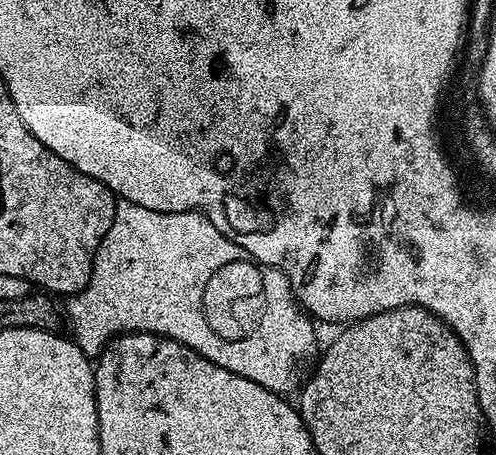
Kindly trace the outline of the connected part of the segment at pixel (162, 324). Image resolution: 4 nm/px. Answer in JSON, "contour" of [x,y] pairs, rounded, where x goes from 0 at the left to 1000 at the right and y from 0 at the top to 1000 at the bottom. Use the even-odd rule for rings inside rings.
{"contour":[[[240,437],[228,468],[228,495],[220,495],[220,512],[212,512],[192,558],[175,633],[133,659],[131,692],[133,699],[135,692],[143,699],[141,734],[147,738],[149,760],[177,785],[198,785],[234,736],[258,727],[290,727],[357,749],[389,767],[405,785],[429,793],[429,802],[446,802],[446,811],[462,811],[462,820],[478,820],[478,829],[502,829],[502,837],[518,837],[518,846],[542,855],[554,868],[585,870],[585,859],[593,862],[607,842],[603,796],[635,763],[637,712],[603,673],[583,609],[556,587],[530,587],[534,626],[546,640],[546,666],[554,666],[554,684],[571,675],[571,692],[579,692],[579,727],[554,727],[554,736],[546,736],[546,754],[554,754],[554,780],[522,780],[530,745],[498,754],[446,749],[446,741],[438,741],[429,723],[421,723],[421,705],[413,705],[413,626],[421,620],[421,609],[429,609],[429,600],[446,591],[446,582],[462,582],[492,567],[494,554],[464,514],[458,519],[431,488],[440,490],[431,479],[397,464],[325,468],[317,459],[292,459],[292,451],[268,451],[268,442]]]}

